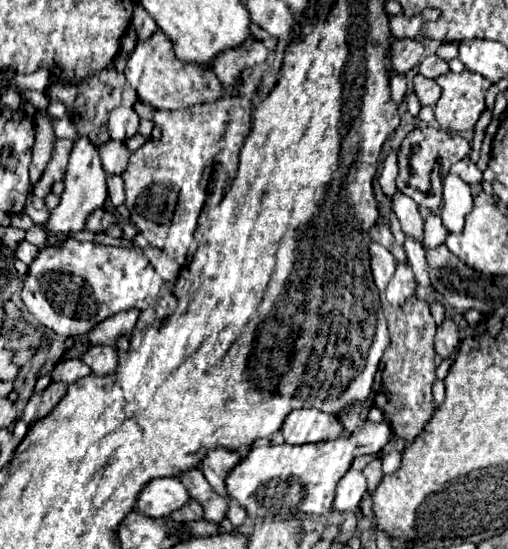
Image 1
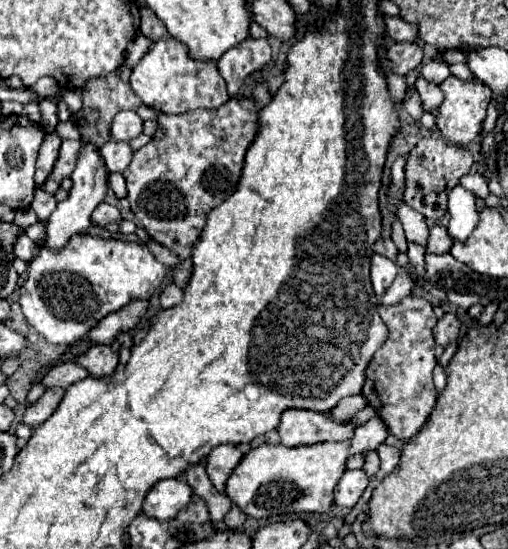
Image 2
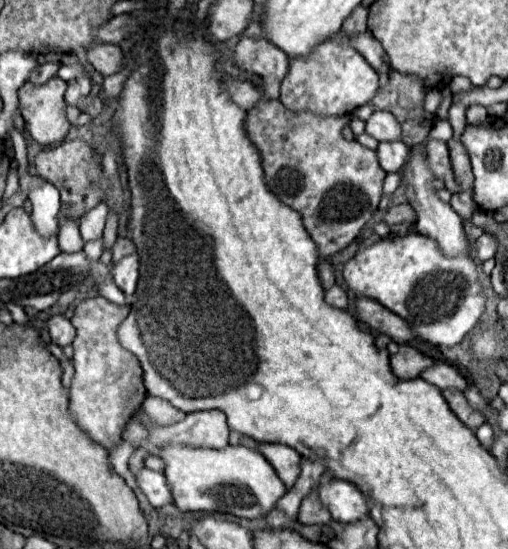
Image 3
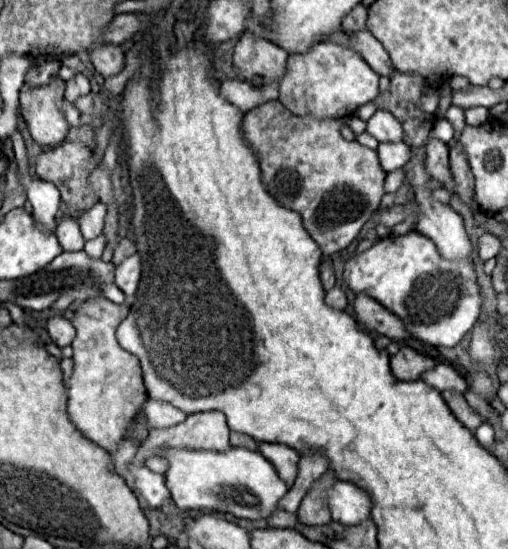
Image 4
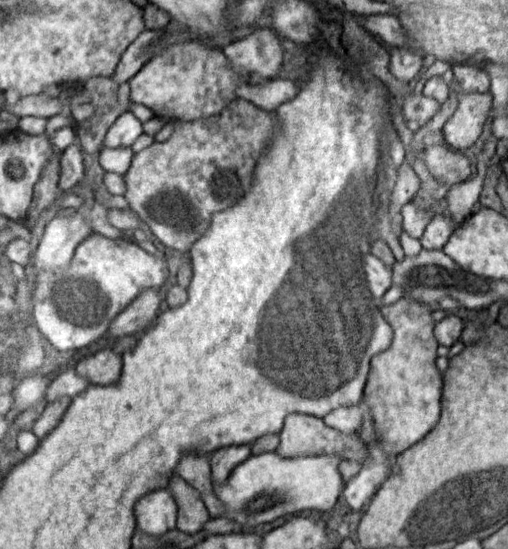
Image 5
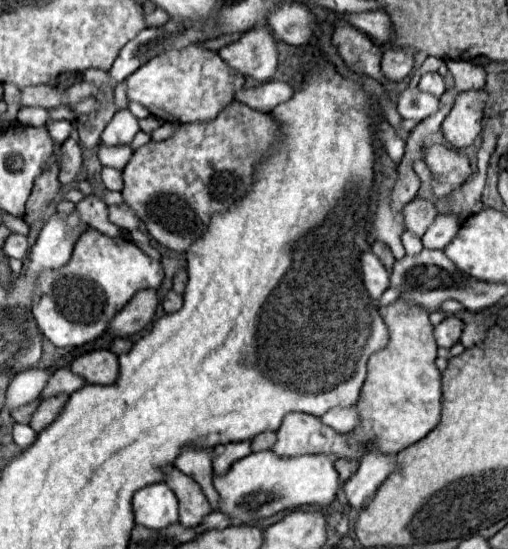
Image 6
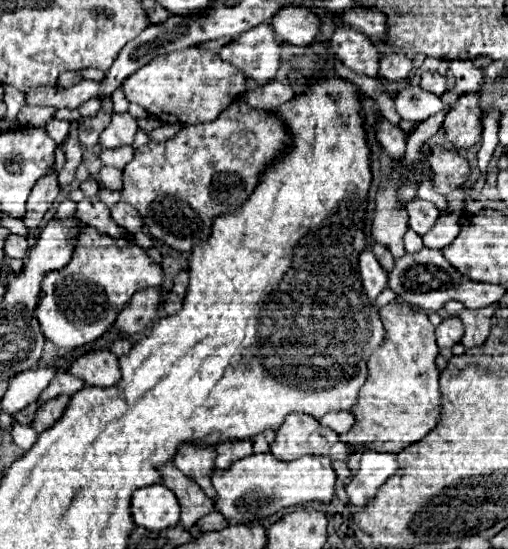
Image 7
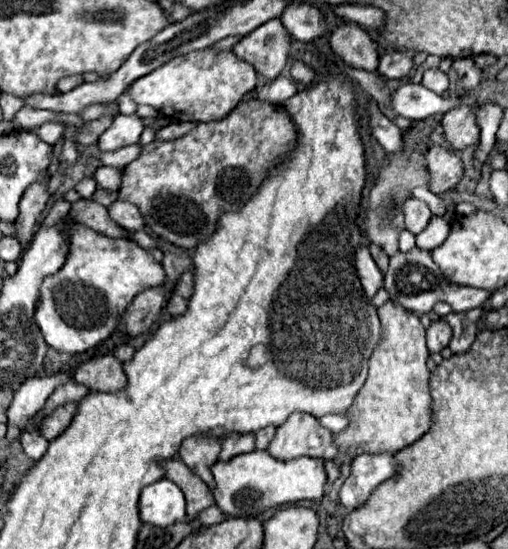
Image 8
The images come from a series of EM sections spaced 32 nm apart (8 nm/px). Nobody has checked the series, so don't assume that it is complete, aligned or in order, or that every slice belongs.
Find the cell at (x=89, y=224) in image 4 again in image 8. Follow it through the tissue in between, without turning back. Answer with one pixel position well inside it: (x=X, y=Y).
(x=417, y=214)

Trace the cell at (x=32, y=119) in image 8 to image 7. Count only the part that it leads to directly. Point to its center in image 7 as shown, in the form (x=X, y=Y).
(x=35, y=117)

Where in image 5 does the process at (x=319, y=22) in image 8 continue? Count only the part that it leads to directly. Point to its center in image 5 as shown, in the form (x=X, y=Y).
(x=295, y=18)

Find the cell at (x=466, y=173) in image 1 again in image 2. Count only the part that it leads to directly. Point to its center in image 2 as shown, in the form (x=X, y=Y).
(x=478, y=185)

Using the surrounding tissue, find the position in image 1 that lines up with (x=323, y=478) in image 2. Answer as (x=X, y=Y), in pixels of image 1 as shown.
(x=326, y=479)

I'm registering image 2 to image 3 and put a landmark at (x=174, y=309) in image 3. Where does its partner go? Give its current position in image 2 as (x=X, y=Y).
(x=333, y=309)

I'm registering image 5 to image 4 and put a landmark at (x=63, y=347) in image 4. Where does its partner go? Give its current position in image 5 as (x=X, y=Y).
(x=445, y=346)

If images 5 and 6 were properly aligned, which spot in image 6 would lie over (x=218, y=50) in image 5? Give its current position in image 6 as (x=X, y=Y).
(x=214, y=53)

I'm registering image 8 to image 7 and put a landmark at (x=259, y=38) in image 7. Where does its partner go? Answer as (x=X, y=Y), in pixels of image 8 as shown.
(x=268, y=33)

